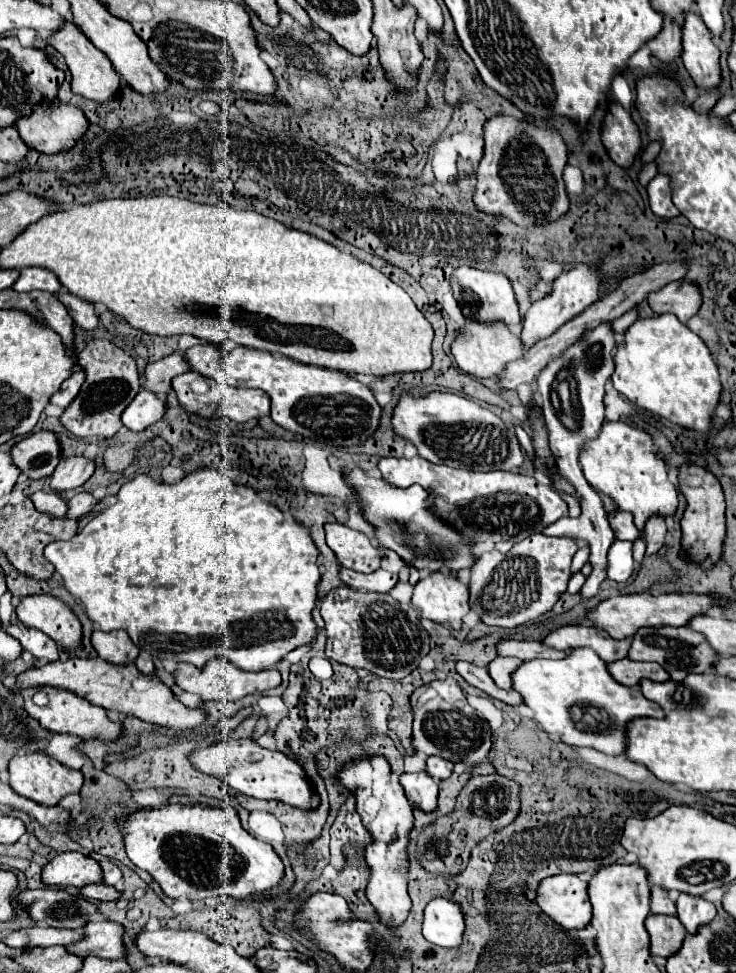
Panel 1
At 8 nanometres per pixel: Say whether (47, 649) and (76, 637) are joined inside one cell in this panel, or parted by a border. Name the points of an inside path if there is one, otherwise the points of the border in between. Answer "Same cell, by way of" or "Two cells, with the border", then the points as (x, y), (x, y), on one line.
Two cells, with the border (16, 621), (27, 628), (39, 629), (42, 633), (48, 635), (50, 639), (53, 639), (59, 645), (59, 648)

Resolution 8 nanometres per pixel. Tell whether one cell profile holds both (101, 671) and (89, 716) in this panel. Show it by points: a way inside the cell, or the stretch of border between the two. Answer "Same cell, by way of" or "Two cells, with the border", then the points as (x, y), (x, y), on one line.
Two cells, with the border (49, 690), (51, 688), (58, 688), (75, 693), (78, 697), (82, 697), (82, 699), (92, 703), (92, 705), (103, 707), (106, 711)

